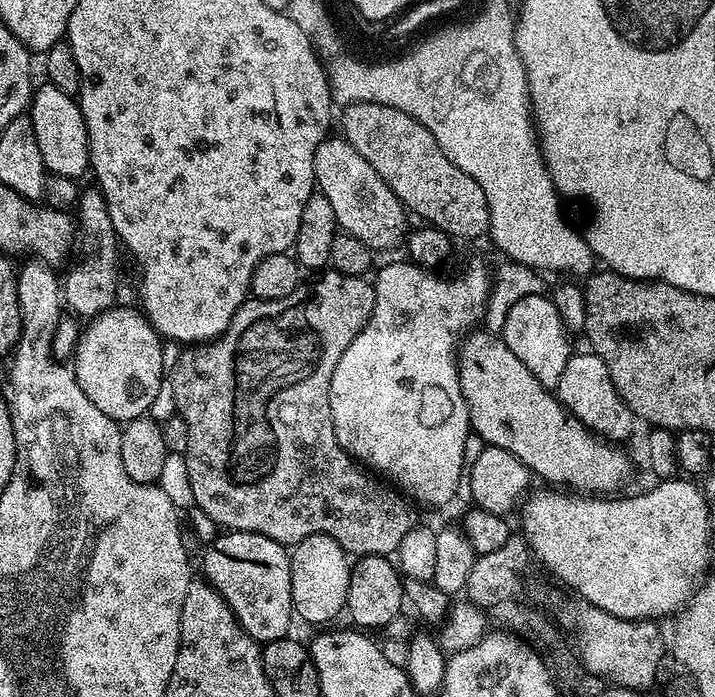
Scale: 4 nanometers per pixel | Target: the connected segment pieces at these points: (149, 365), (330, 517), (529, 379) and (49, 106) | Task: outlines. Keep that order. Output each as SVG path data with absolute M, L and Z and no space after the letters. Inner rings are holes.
M113 306L91 317L80 333L74 359L70 364L72 371L76 373L78 386L82 386L82 394L86 394L86 398L90 398L90 402L94 402L94 406L98 406L102 414L117 422L139 420L145 414L151 413L154 397L157 396L162 386L162 378L166 375L165 345L162 338L153 330L152 323L144 317L143 311L133 308Z
M324 270L317 276L320 277L310 281L309 284L308 281L301 283L300 287L294 290L294 294L286 294L286 298L249 299L234 314L230 326L226 326L221 336L206 344L185 347L181 351L184 353L177 358L176 365L173 368L171 365L170 375L174 386L176 410L179 419L184 419L184 424L188 427L188 453L184 456L184 464L188 467L188 488L192 491L193 500L191 503L202 509L224 530L262 534L285 546L295 546L298 542L302 542L302 538L310 538L314 534L326 534L334 538L334 542L338 542L338 546L342 546L344 551L353 557L391 557L398 552L402 538L405 538L414 527L413 505L399 491L393 490L387 483L381 482L375 475L365 471L345 452L334 434L334 422L330 414L330 378L334 374L334 366L338 366L338 358L346 354L346 346L350 346L350 342L354 342L354 338L366 326L374 310L376 285L371 279L363 276L351 276L335 270Z
M476 330L471 333L461 343L458 349L458 363L460 366L460 385L462 386L462 394L466 398L466 406L468 407L468 423L471 431L476 432L484 439L485 445L493 448L501 448L502 450L510 450L510 454L514 454L514 458L518 458L526 465L529 473L533 477L541 476L543 483L548 486L563 486L565 489L571 490L576 494L616 494L621 491L620 487L628 480L628 475L632 472L632 464L628 461L628 456L623 452L623 447L617 446L615 443L609 442L603 436L592 432L583 424L577 416L567 412L563 404L556 399L555 395L546 386L542 386L542 382L538 382L538 378L534 378L534 374L530 374L530 370L526 370L526 366L522 366L522 358L517 358L514 350L510 350L510 346L506 346L506 342L499 335L496 336L492 332L480 332Z
M44 82L33 91L30 115L34 122L34 134L38 137L38 150L42 150L42 162L51 174L66 174L80 178L89 171L88 131L82 118L82 110L76 96L67 96L58 86Z

